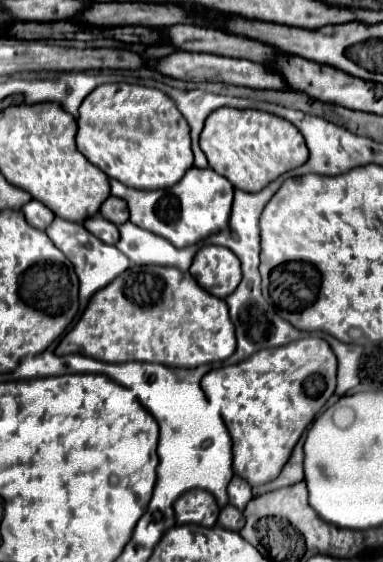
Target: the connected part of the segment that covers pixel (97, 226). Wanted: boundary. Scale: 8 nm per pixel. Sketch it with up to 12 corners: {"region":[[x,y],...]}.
{"region":[[101,215],[83,225],[107,245],[119,239],[117,225]]}

